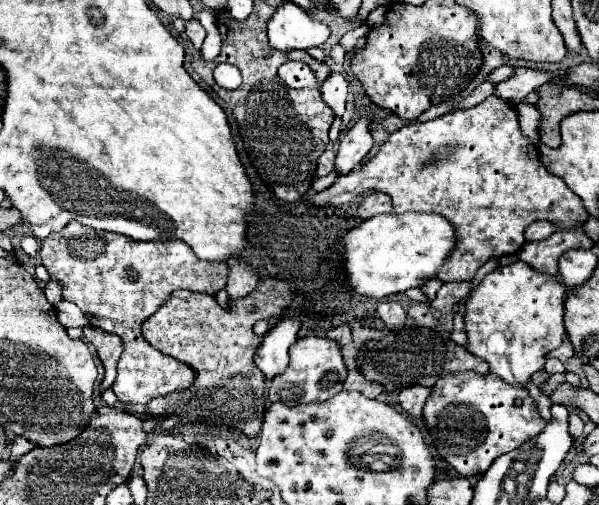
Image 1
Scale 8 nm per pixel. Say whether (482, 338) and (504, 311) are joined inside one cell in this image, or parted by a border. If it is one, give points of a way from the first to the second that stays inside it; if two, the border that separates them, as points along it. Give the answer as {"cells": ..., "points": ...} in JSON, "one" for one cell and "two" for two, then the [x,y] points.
{"cells":"one","points":[[493,326]]}

